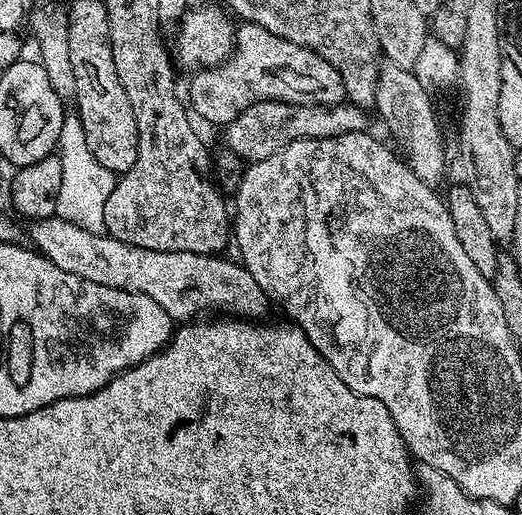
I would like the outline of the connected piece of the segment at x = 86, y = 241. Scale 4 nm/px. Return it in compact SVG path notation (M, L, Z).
M55 215L50 220L34 220L28 225L27 240L36 251L46 256L59 270L67 270L67 274L75 274L87 282L99 282L99 286L111 286L124 292L142 292L147 298L155 298L163 310L175 322L189 322L205 314L210 308L213 314L228 314L242 320L260 321L271 309L271 301L251 278L244 264L236 259L224 260L221 254L208 256L207 254L191 254L190 252L159 252L157 250L143 250L139 246L131 246L127 242L119 242L115 237L101 232L83 230L83 226L75 226L75 222L67 222L62 216Z

